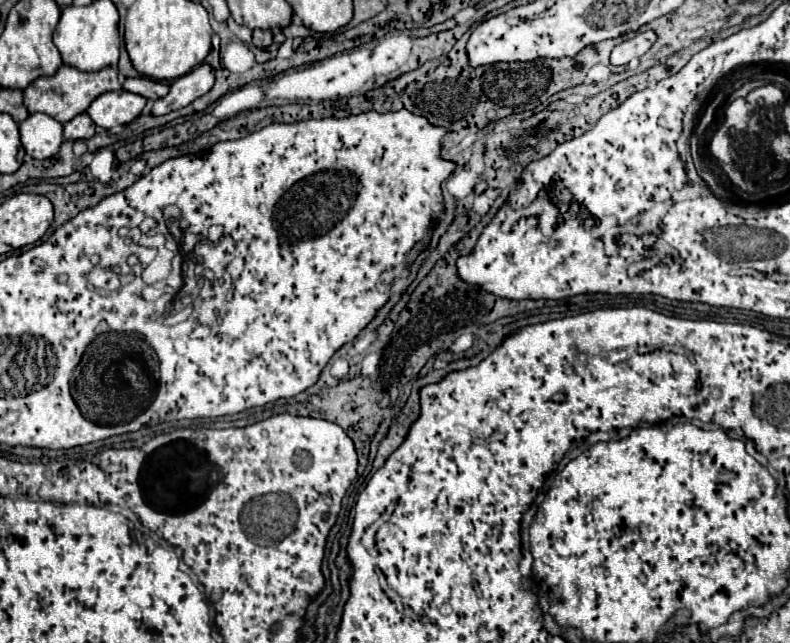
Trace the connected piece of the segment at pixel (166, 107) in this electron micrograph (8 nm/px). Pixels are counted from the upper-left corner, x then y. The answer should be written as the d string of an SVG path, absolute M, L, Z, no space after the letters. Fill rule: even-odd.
M203 62L203 64L195 66L191 72L177 78L171 84L171 92L165 98L155 100L153 114L161 116L161 114L167 114L167 112L185 108L193 100L207 94L213 88L213 84L215 84L215 72L207 62Z

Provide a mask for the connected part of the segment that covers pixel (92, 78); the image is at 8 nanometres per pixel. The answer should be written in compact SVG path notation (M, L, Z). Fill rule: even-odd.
M65 64L53 76L37 78L35 82L31 82L25 88L25 106L31 114L43 112L43 114L55 118L57 122L65 124L71 118L75 118L77 114L85 112L97 96L101 96L103 92L119 90L119 88L121 88L121 84L117 80L117 70L111 68L111 66L107 66L103 70L97 70L97 72L81 72L81 70Z

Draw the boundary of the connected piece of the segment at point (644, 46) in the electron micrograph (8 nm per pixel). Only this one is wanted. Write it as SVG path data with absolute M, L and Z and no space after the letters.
M649 30L649 32L641 32L641 34L637 34L635 38L629 38L629 40L621 42L621 44L617 44L617 46L613 48L611 56L609 56L609 62L611 62L613 66L627 66L631 60L643 56L643 54L653 46L655 38L657 38L655 32Z

